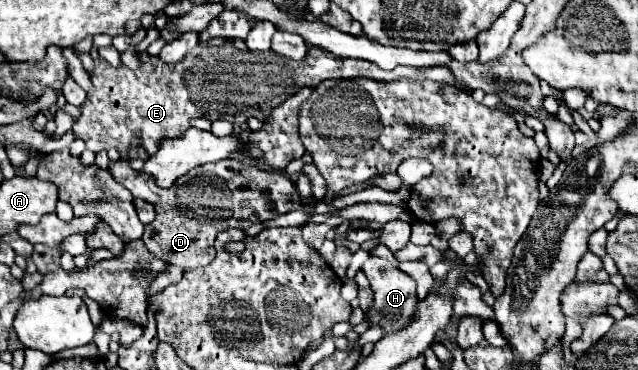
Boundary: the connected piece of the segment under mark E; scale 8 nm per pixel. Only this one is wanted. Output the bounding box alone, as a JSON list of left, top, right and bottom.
[74,38,454,158]

